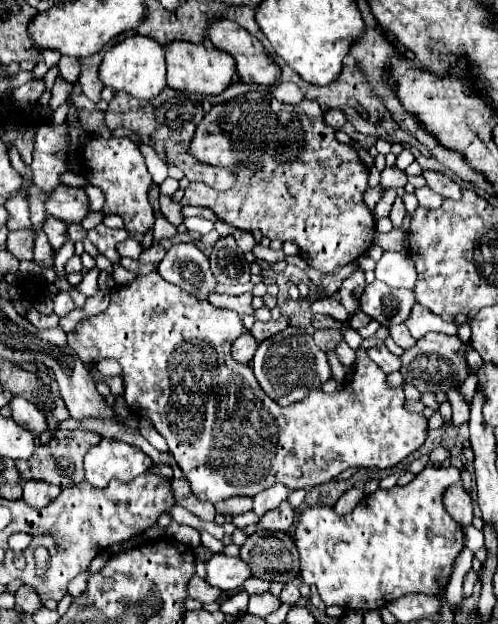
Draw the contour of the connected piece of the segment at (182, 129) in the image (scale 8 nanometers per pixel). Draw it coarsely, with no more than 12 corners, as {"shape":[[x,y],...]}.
{"shape":[[117,91],[109,129],[131,129],[189,181],[225,191],[235,173],[189,153],[203,97]]}

